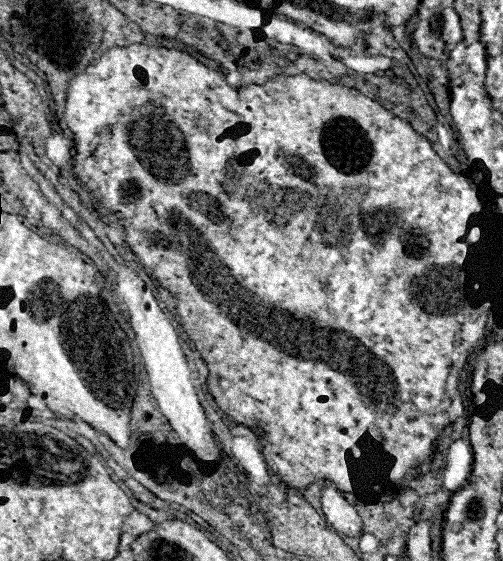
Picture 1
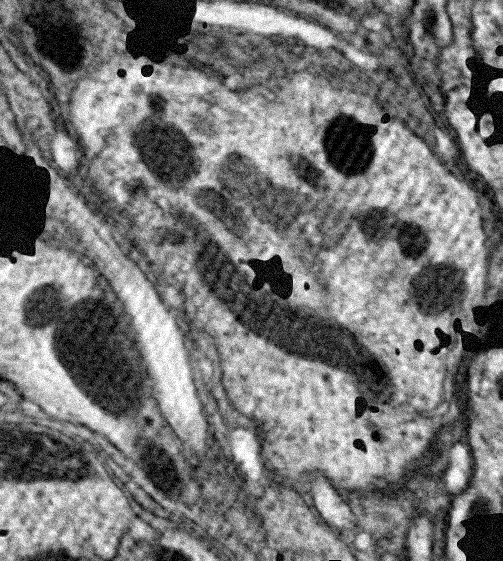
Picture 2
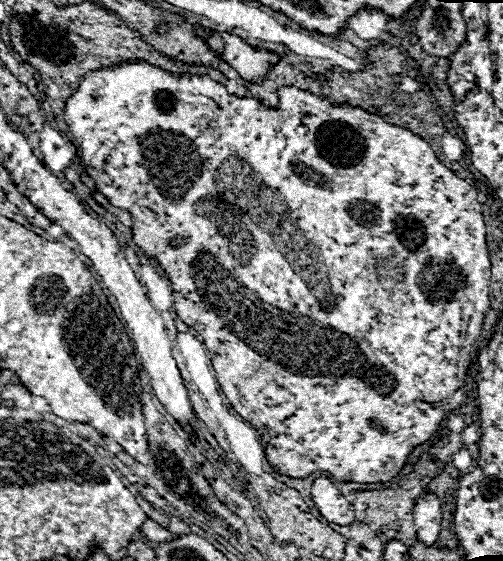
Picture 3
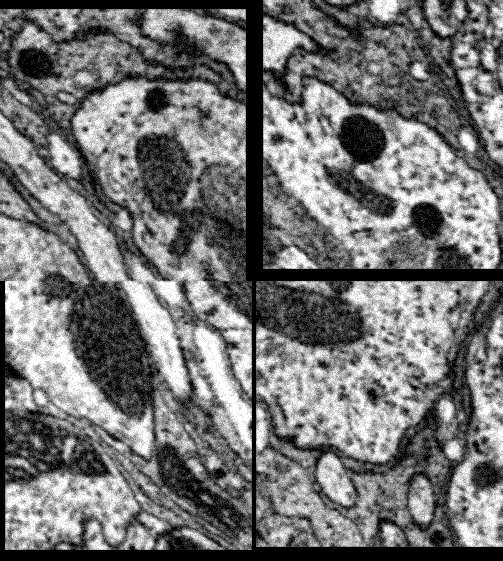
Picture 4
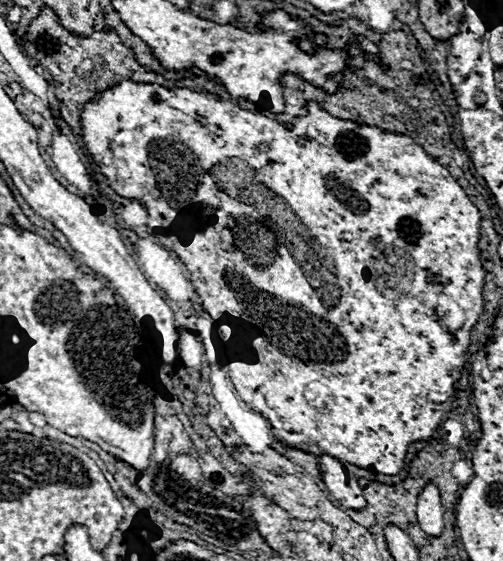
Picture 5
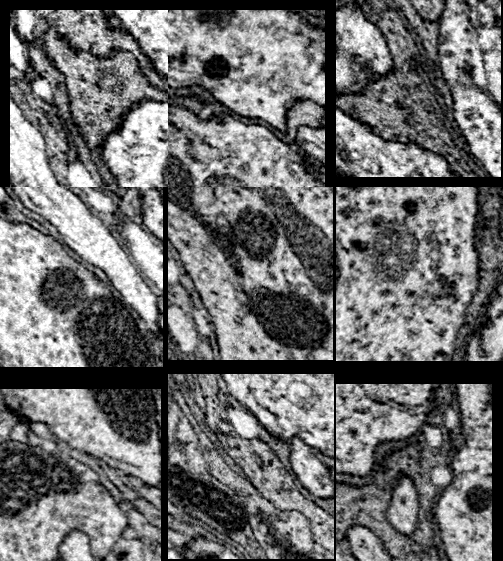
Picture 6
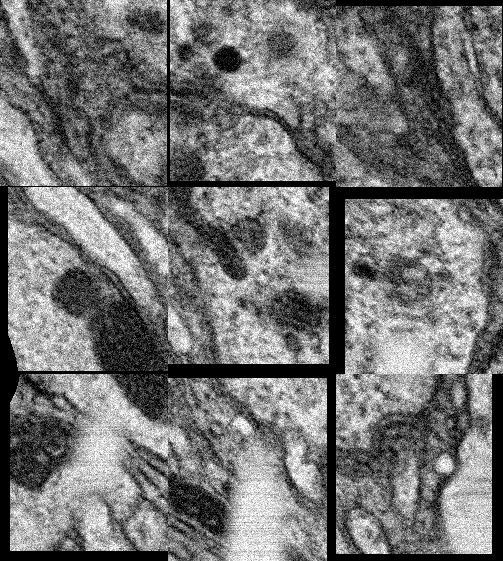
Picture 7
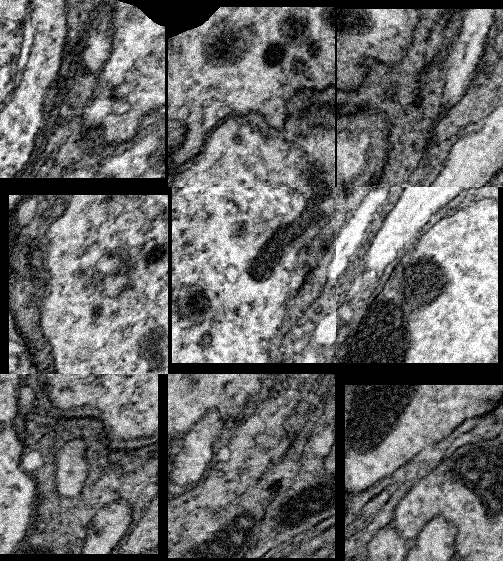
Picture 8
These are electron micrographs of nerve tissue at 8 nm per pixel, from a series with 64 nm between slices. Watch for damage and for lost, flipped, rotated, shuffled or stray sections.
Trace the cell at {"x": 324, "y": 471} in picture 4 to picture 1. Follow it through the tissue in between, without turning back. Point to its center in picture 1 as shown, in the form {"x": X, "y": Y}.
{"x": 343, "y": 517}

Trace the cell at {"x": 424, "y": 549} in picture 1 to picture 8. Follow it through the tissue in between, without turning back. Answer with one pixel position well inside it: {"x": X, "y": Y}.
{"x": 70, "y": 473}

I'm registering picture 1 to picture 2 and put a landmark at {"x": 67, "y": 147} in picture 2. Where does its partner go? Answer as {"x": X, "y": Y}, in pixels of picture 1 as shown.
{"x": 62, "y": 145}

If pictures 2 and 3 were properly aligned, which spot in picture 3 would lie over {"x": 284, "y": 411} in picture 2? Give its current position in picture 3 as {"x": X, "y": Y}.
{"x": 285, "y": 423}

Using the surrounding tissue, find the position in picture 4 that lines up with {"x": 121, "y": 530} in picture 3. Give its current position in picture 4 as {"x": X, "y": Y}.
{"x": 118, "y": 519}

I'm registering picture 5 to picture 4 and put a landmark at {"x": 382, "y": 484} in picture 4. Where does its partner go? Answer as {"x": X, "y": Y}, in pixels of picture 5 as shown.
{"x": 393, "y": 500}

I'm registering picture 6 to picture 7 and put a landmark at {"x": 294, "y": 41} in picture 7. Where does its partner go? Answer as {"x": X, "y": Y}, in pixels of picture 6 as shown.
{"x": 286, "y": 48}

